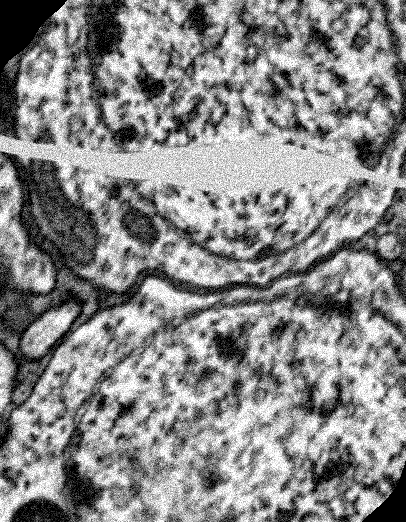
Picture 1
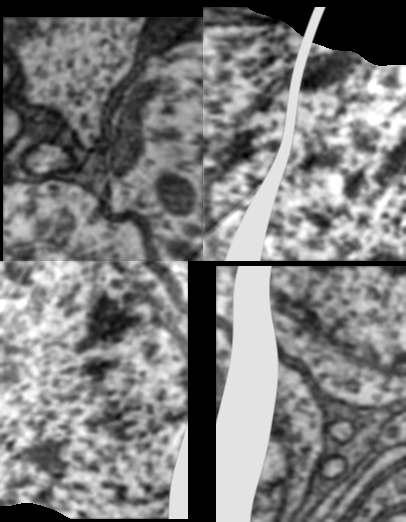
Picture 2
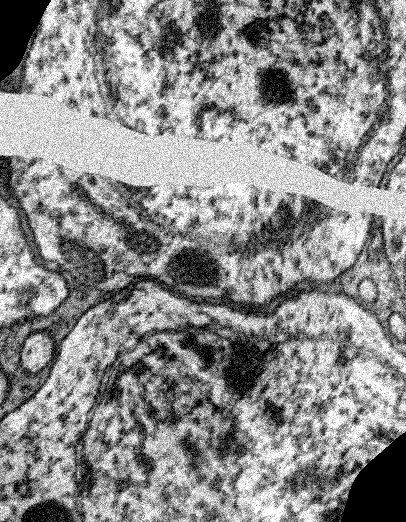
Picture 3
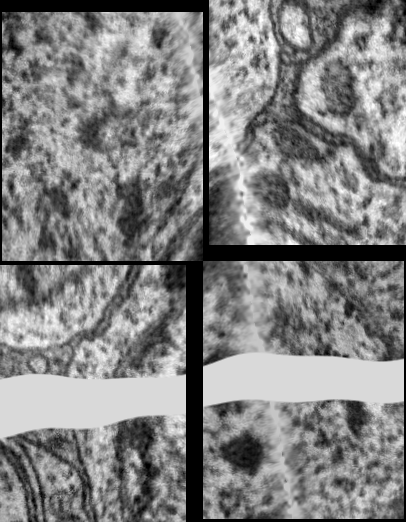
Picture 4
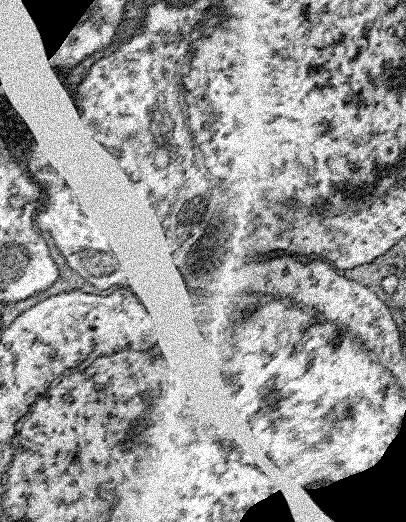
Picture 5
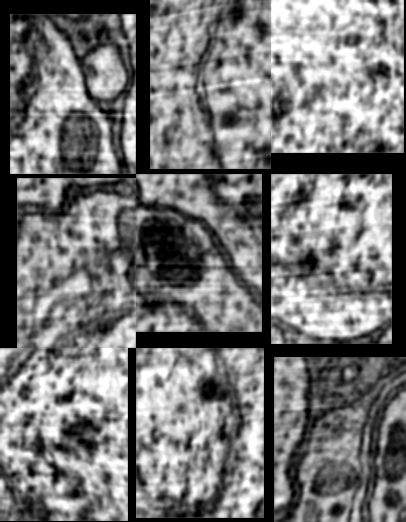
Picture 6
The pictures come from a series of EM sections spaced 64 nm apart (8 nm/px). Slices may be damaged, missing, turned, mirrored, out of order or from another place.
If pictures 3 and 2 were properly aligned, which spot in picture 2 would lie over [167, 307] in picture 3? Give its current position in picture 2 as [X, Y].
[126, 255]

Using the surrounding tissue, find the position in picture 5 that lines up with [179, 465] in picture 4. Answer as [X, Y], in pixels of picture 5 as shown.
[362, 152]

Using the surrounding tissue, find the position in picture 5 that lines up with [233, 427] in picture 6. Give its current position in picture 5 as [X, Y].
[380, 182]

